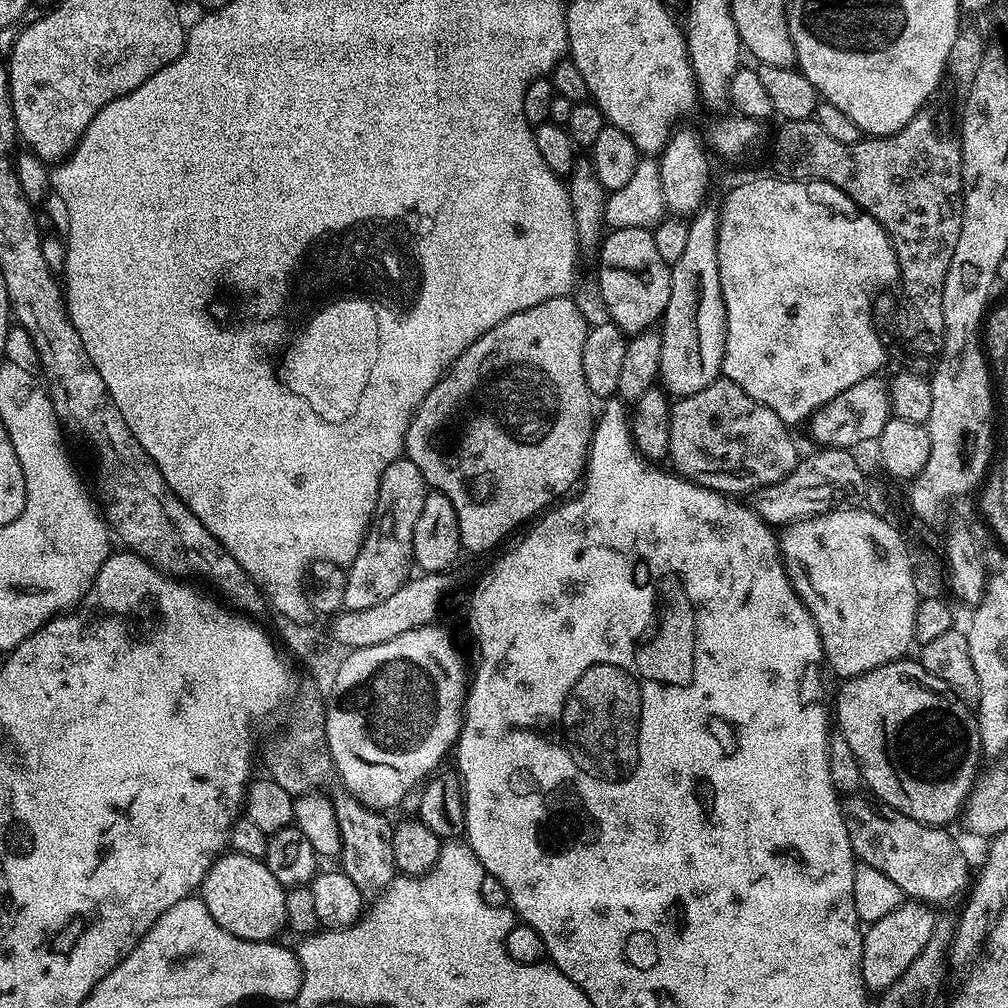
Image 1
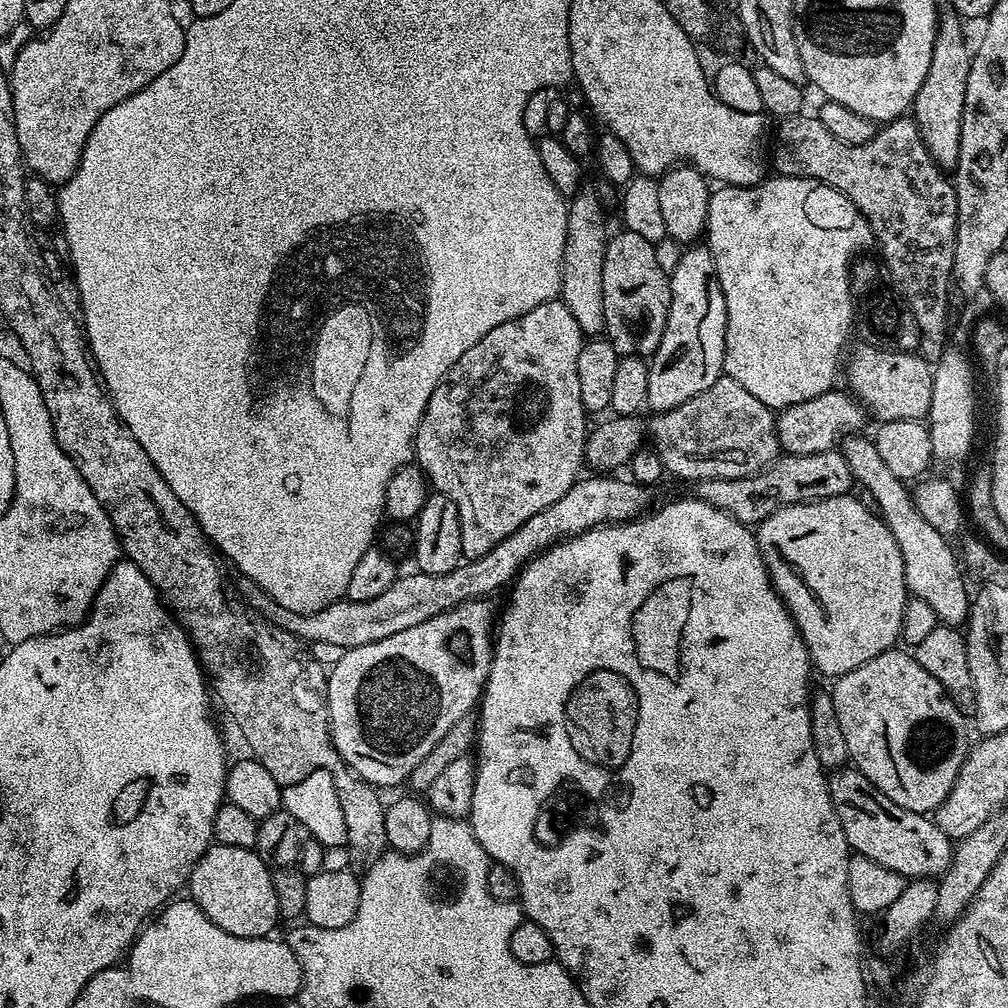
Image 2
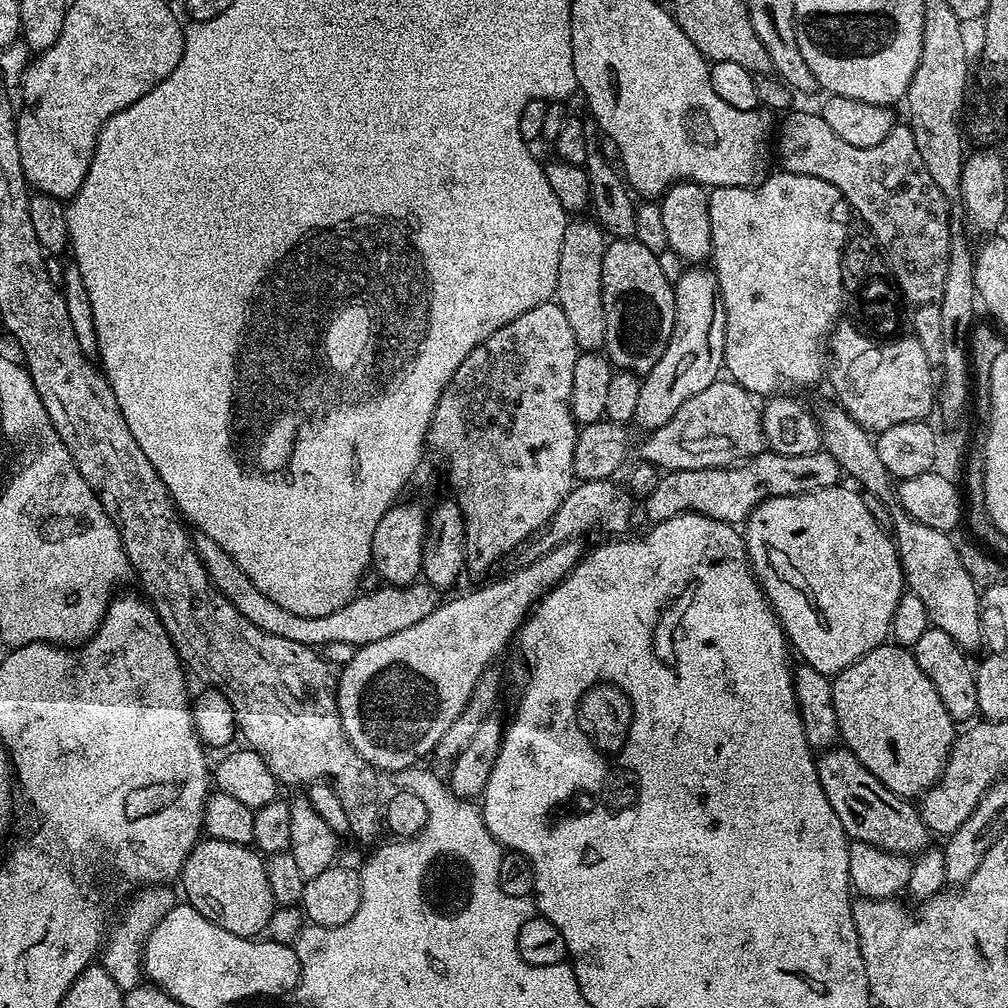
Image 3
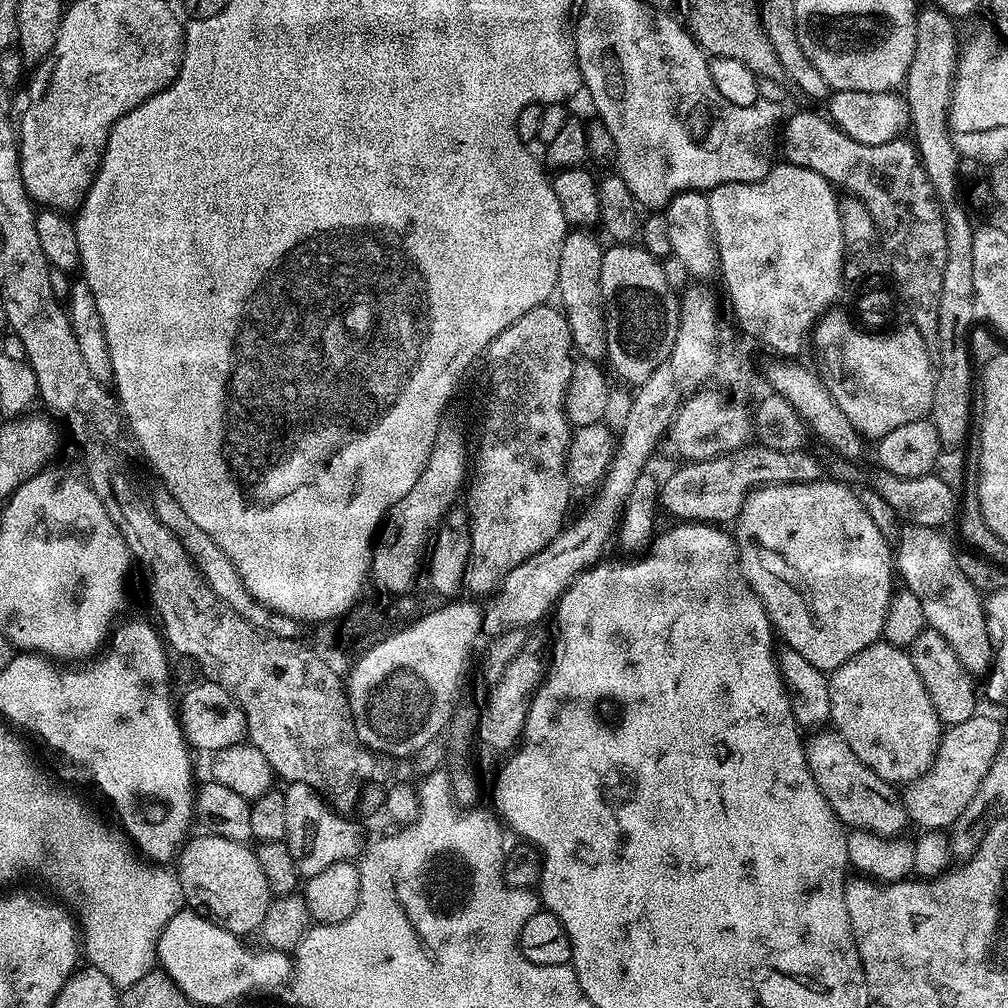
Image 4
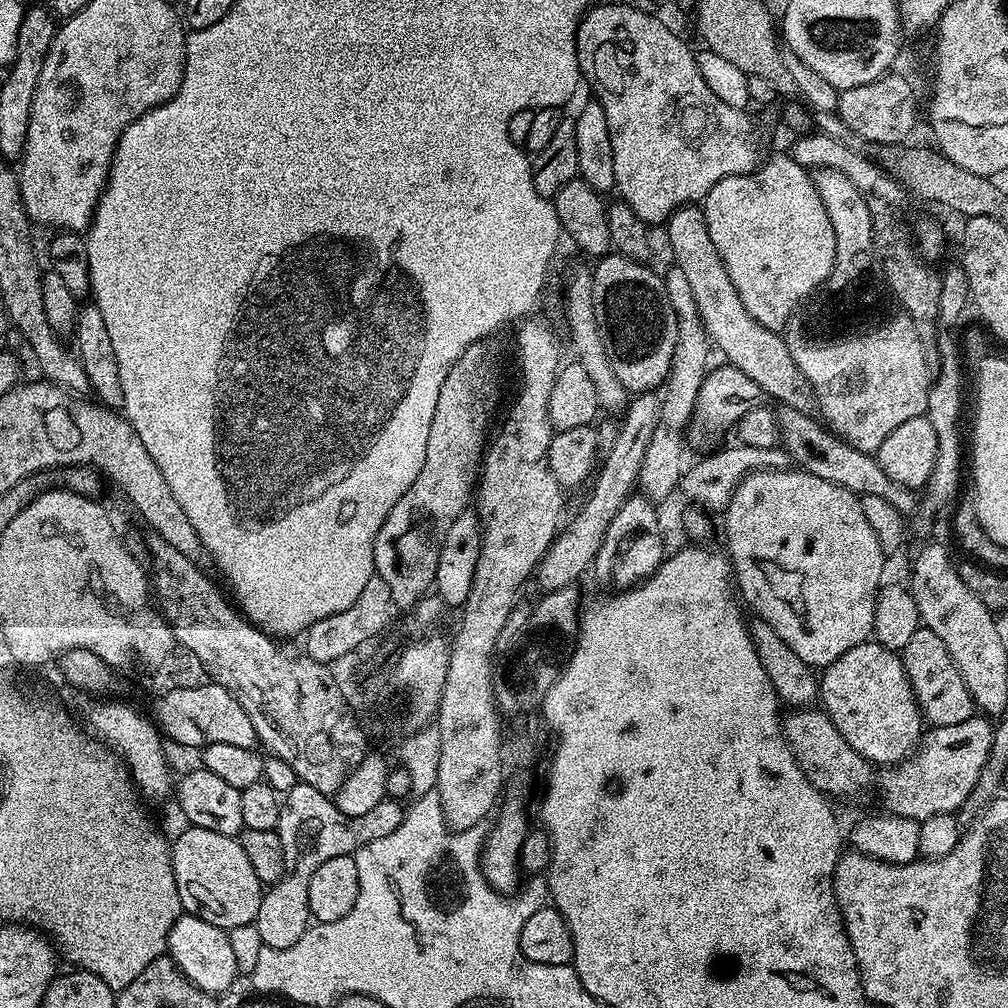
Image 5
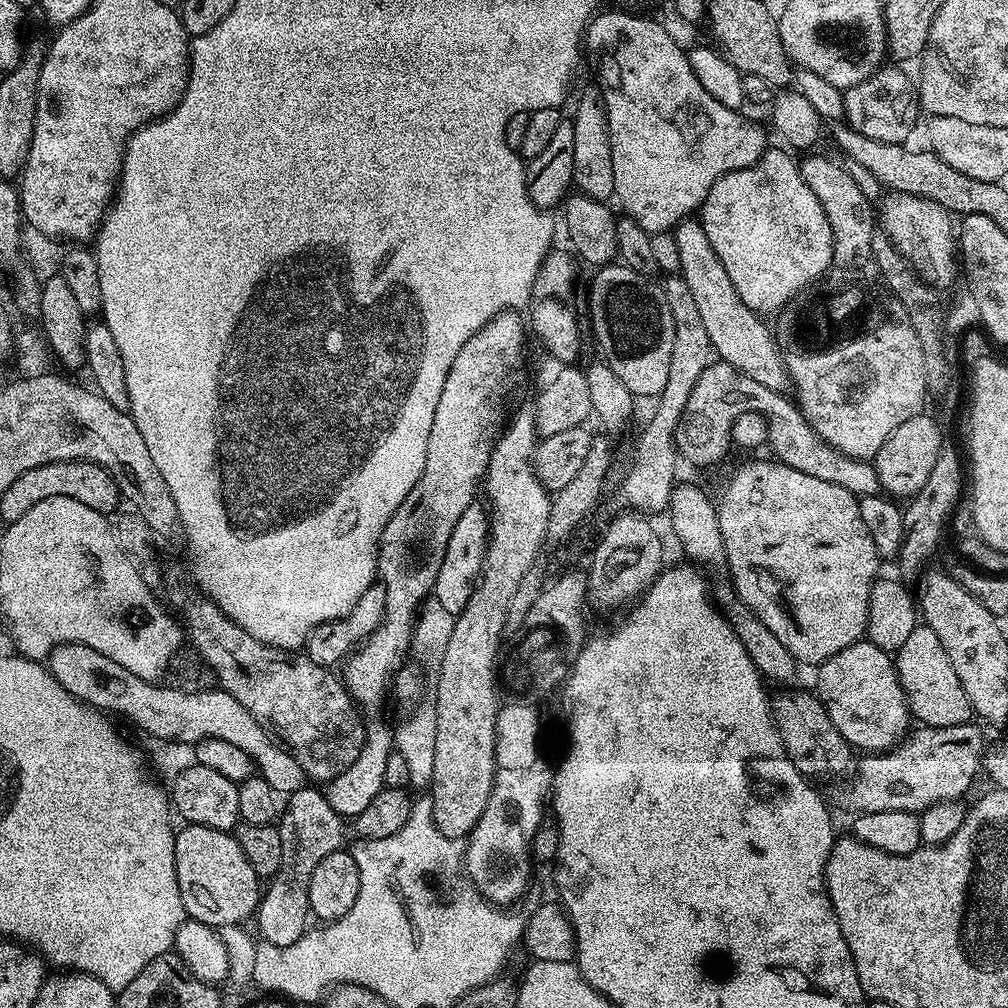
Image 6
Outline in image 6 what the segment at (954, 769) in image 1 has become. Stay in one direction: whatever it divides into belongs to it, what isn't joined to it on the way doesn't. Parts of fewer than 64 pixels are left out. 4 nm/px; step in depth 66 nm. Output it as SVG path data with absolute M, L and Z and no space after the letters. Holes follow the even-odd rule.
M855 640L846 650L819 665L815 695L820 697L830 722L838 726L842 738L853 749L865 753L882 752L900 743L909 731L910 713L893 657L874 646L871 640Z

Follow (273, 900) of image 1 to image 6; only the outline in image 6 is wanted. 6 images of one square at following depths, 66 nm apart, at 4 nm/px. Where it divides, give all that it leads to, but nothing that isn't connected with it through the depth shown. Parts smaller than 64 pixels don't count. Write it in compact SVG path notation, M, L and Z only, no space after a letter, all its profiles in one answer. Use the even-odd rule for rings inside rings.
M197 824L181 829L176 832L176 877L185 913L217 930L243 925L243 920L257 911L262 880L254 866L250 866L246 854L242 854L235 835Z

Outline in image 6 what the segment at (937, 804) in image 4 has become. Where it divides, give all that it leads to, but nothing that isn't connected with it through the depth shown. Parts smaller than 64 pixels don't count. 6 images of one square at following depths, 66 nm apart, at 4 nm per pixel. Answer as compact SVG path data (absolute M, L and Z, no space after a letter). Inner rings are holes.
M969 722L967 724L959 724L958 726L942 726L941 728L929 728L927 726L917 727L917 732L915 730L909 731L905 735L904 739L900 741L899 744L895 745L891 750L885 750L882 752L874 752L871 754L861 755L860 765L859 760L855 765L856 777L852 780L852 785L848 788L848 804L853 808L853 813L859 814L862 812L877 812L878 810L906 810L907 812L915 812L917 814L925 812L929 806L932 804L937 804L938 802L946 802L947 800L960 800L963 797L963 792L967 790L972 784L972 779L975 778L976 772L981 771L982 768L982 757L984 754L984 749L986 747L986 739L975 728L975 723Z

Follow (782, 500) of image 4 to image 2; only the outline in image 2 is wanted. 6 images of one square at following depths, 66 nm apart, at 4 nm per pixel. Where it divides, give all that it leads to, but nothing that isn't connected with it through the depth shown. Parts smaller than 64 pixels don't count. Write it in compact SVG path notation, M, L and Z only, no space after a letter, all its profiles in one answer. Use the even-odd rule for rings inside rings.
M852 494L814 500L811 504L787 504L770 514L755 529L756 541L776 592L784 600L806 642L812 667L829 678L850 674L862 662L878 658L888 648L897 647L902 616L910 599L904 577L902 550L894 542L879 515L871 513Z

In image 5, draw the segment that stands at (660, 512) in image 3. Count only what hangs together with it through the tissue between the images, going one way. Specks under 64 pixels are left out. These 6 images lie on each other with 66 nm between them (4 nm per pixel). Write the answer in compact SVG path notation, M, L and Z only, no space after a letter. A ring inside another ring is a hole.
M737 443L736 448L721 447L713 450L700 460L696 465L689 467L680 477L678 485L679 491L685 492L688 496L693 496L697 500L699 507L709 514L723 513L727 509L728 503L732 500L734 490L752 472L761 472L769 468L778 470L788 468L790 457L783 447L763 448L762 446L746 446Z

